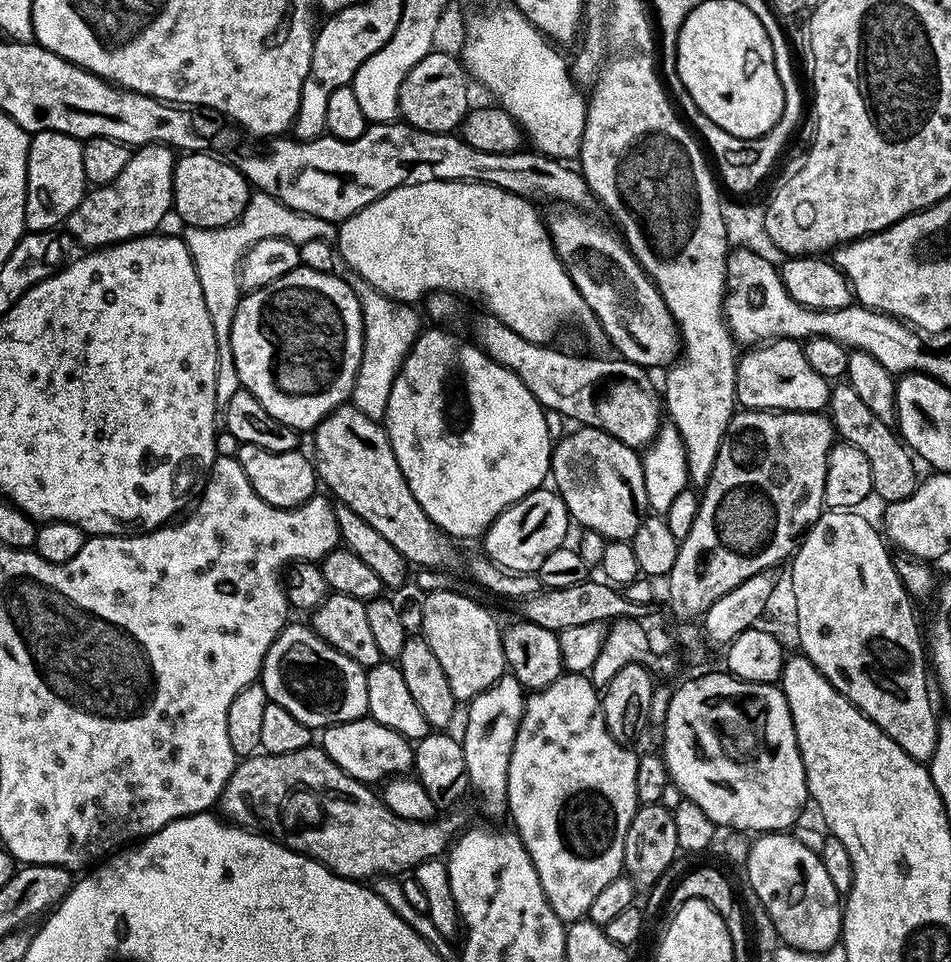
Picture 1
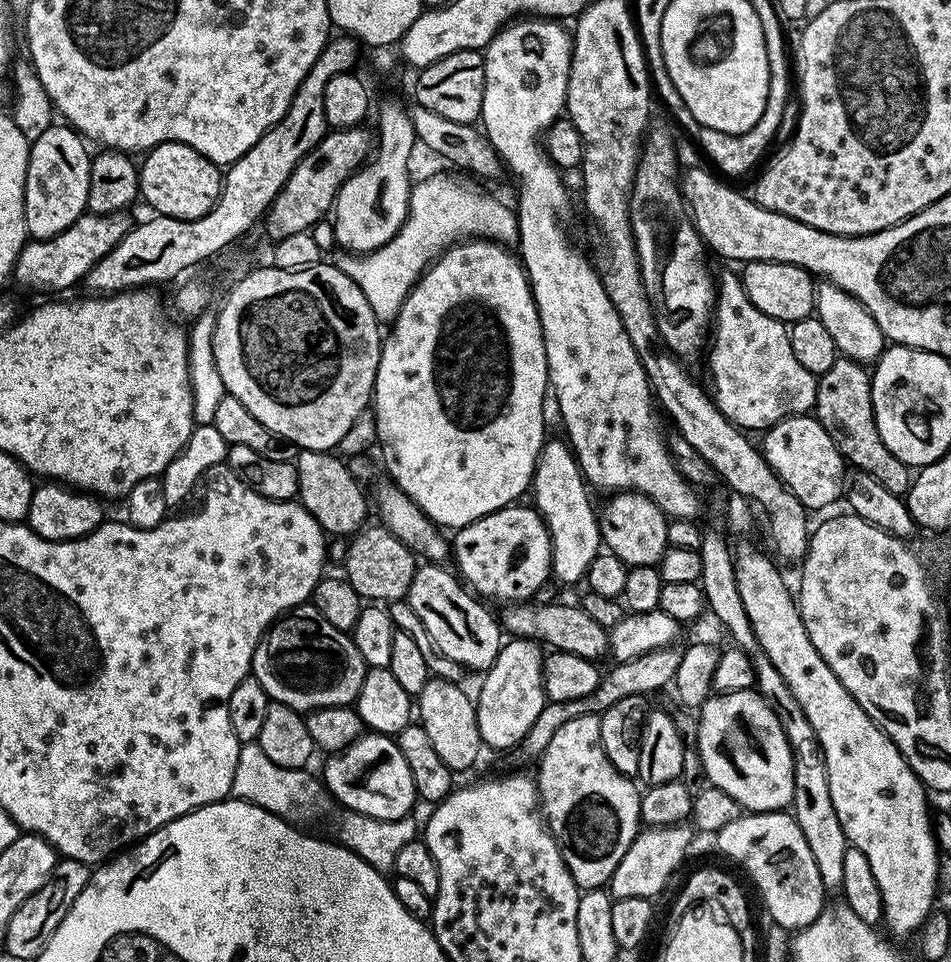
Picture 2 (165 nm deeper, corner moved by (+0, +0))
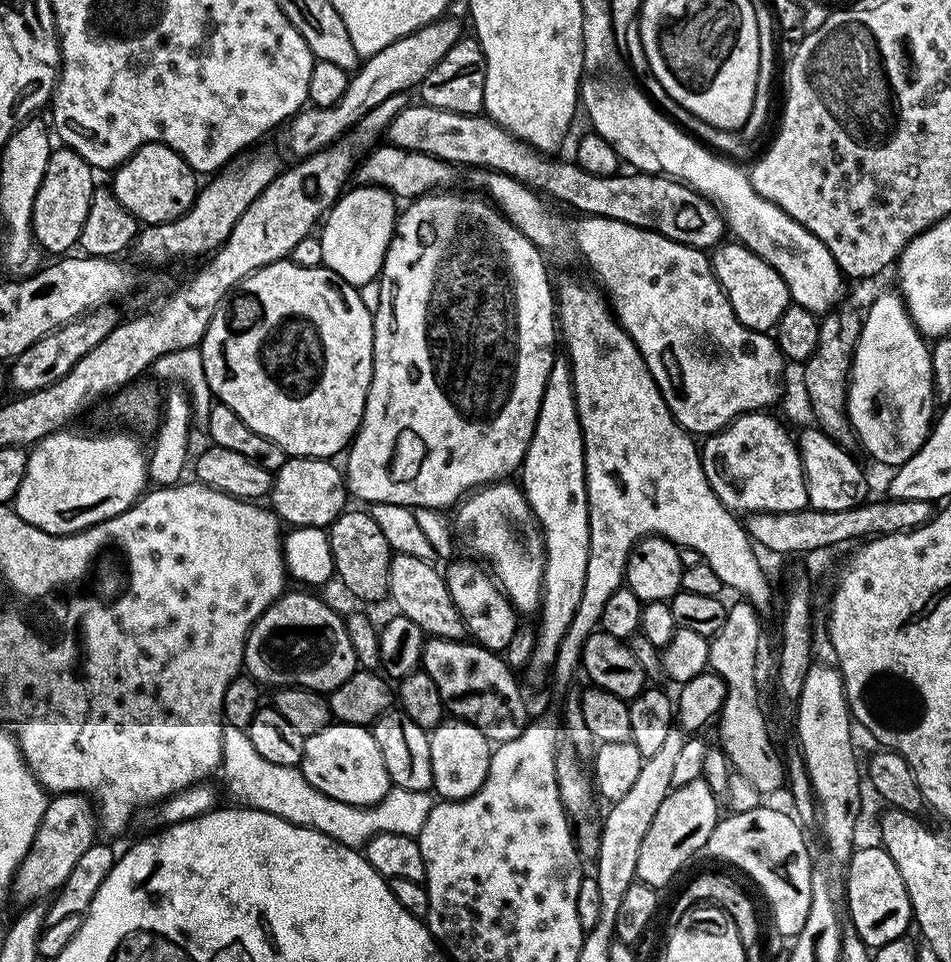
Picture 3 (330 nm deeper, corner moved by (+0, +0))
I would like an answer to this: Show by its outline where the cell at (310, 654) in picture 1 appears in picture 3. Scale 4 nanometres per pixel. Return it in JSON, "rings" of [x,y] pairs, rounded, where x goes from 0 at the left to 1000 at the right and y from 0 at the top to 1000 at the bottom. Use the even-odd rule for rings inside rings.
{"rings":[[[303,613],[261,654],[257,694],[260,702],[278,713],[310,713],[344,721],[360,713],[376,691],[360,640],[332,620]]]}

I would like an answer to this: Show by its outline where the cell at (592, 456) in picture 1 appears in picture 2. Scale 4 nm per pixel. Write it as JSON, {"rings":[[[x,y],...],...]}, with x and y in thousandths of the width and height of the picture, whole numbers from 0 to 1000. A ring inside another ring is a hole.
{"rings":[[[649,511],[638,519],[635,529],[632,527],[629,532],[634,569],[660,587],[661,591],[693,587],[703,571],[703,537],[682,516],[676,516],[674,511]]]}

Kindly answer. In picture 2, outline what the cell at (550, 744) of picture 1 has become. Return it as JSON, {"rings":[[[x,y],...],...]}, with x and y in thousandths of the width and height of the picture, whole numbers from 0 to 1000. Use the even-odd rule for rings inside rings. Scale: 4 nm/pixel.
{"rings":[[[612,742],[608,746],[599,746],[599,751],[591,751],[591,755],[587,755],[583,762],[583,767],[578,767],[578,775],[574,775],[566,797],[568,799],[562,802],[562,810],[564,821],[568,824],[568,839],[576,863],[591,888],[591,896],[595,896],[595,904],[599,904],[604,917],[611,925],[635,923],[646,904],[650,904],[654,888],[662,884],[662,875],[667,875],[669,866],[674,864],[675,853],[674,820],[668,810],[654,806],[646,792],[637,788],[637,780],[633,775],[631,744]]]}

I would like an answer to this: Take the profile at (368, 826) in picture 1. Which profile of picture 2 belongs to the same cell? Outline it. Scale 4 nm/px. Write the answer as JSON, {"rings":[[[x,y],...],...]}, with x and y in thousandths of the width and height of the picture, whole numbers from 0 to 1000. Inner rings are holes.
{"rings":[[[708,672],[693,674],[691,678],[675,680],[665,686],[654,686],[642,691],[645,694],[637,699],[637,702],[632,706],[629,717],[625,717],[625,721],[595,730],[573,731],[570,742],[566,742],[566,746],[562,746],[562,755],[557,755],[551,768],[540,779],[544,792],[551,794],[554,790],[567,791],[568,787],[572,785],[574,775],[578,775],[578,767],[583,767],[587,755],[591,755],[591,751],[599,751],[599,746],[608,746],[612,742],[620,742],[621,744],[634,742],[637,738],[641,738],[641,734],[646,734],[646,730],[654,730],[654,726],[685,725],[686,719],[696,718],[701,711],[703,714],[711,706],[713,688],[717,688],[718,683],[718,677],[714,673]]]}

